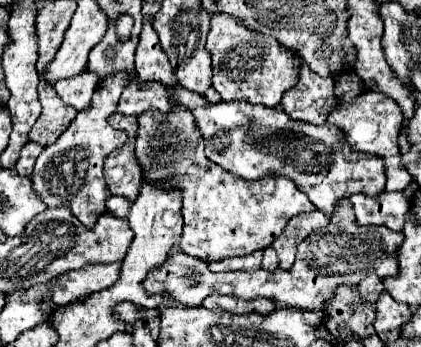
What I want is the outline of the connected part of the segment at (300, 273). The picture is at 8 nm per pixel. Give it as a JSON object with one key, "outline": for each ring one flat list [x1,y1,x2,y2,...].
{"outline":[[342,199,336,207,336,213,332,215,330,225,310,233,298,245,296,261,290,271,276,269,270,273,264,269,256,269,256,271,212,273,208,269,208,263,204,263,202,259,190,257,186,253,172,253,168,255,164,265,152,269,146,275,142,287,150,295,164,293,168,299,184,307,198,307,208,295,218,293,218,295,240,297,244,301,266,297,296,309,324,311,326,303,330,303,336,297,336,289,340,285,356,287,368,275,376,275,380,279,398,275,400,267,396,261,396,251,400,249,402,241,404,241,402,231,392,231,388,227,376,227,376,225,368,225,368,227,354,225,354,221,350,221,350,205,346,199]]}

